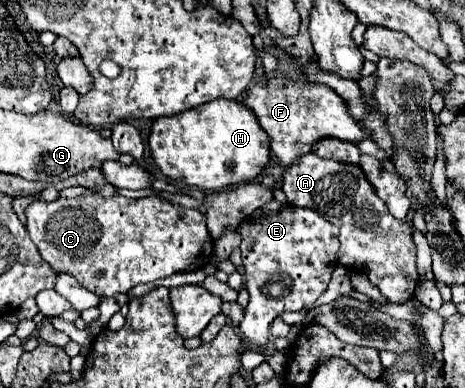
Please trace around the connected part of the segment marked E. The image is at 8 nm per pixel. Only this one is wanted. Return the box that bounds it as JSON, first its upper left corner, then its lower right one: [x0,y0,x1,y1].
[239,200,339,348]

